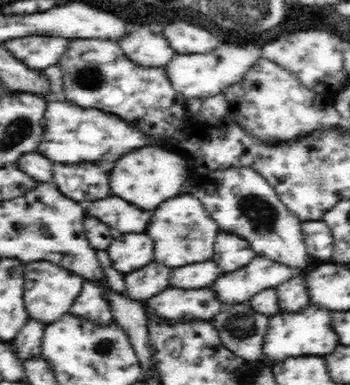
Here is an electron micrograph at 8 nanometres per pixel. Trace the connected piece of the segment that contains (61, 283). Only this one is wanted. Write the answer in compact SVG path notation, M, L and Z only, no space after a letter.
M31 261L25 264L24 301L29 319L43 325L51 324L68 312L69 305L79 296L86 280L65 267L51 264L49 261Z

